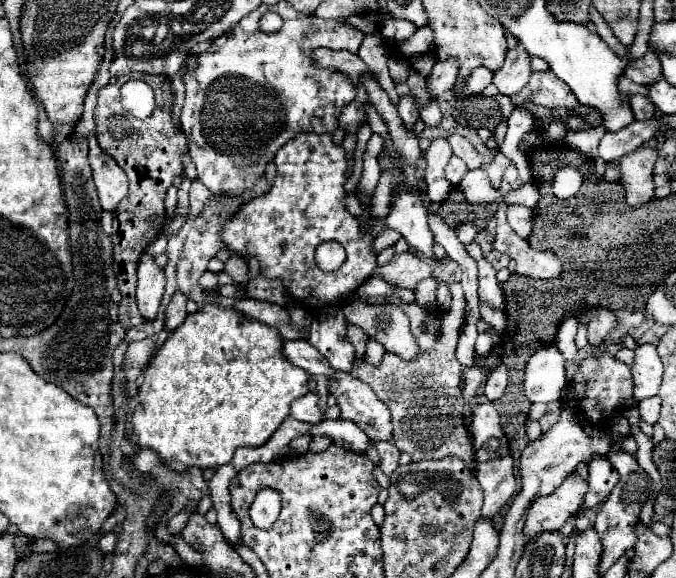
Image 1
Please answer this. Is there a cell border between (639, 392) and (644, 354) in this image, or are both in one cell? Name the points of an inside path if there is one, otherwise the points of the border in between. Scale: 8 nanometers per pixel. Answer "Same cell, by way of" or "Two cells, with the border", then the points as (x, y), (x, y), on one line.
Same cell, by way of (640, 391)

